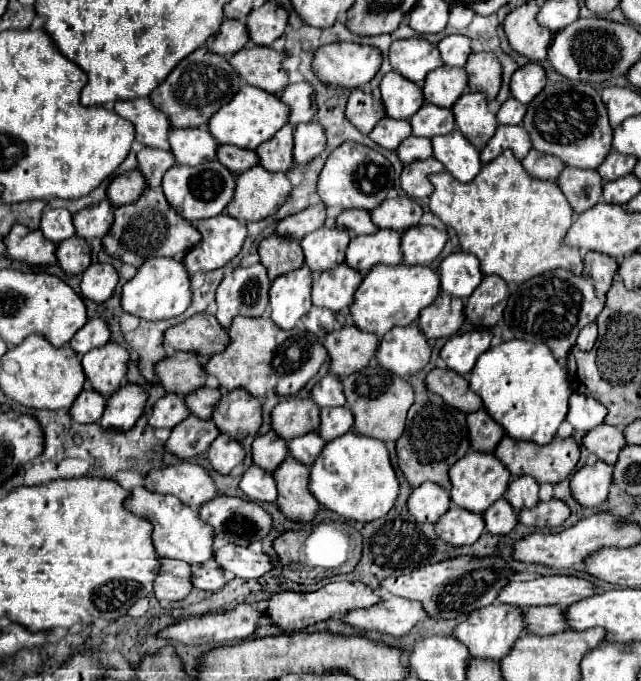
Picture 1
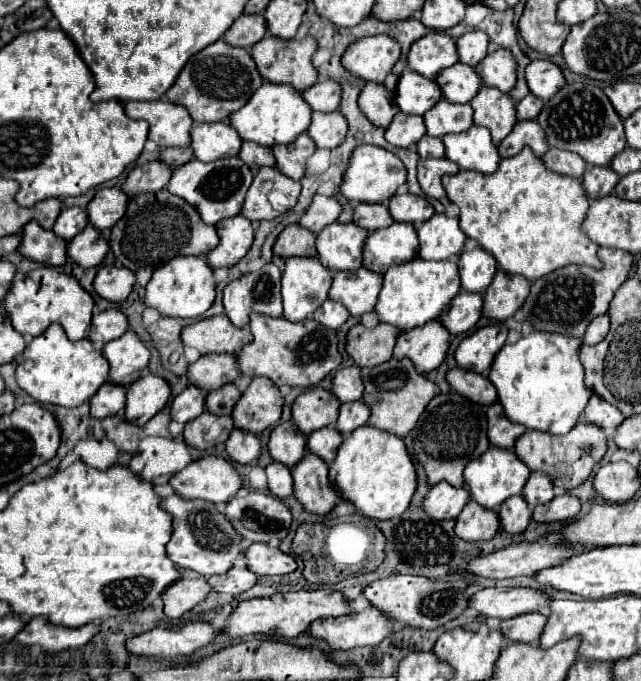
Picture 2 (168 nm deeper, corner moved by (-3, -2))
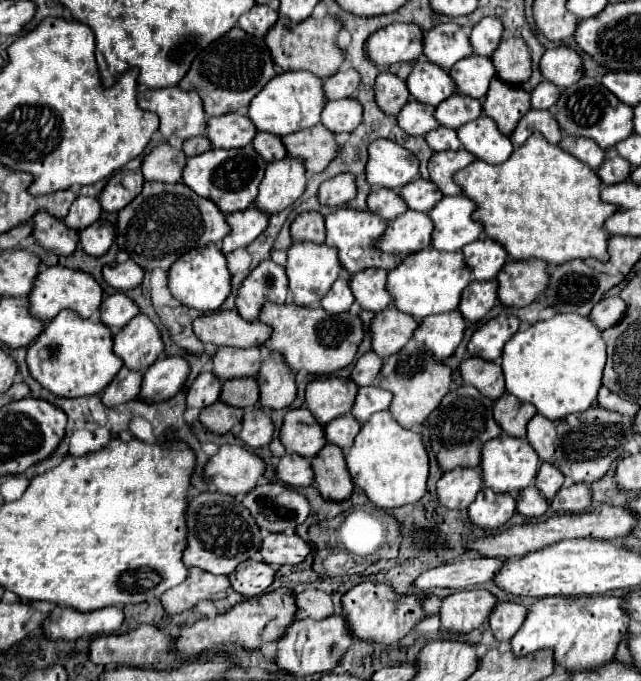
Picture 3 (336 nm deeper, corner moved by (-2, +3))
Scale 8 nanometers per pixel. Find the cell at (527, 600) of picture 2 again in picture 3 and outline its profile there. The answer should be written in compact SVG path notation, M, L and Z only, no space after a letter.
M465 589L443 599L441 629L471 631L477 629L495 609L499 599L487 589Z

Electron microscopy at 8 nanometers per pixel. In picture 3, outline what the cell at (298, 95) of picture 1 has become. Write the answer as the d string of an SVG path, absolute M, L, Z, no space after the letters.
M341 67L335 75L327 77L323 81L323 89L325 89L325 97L327 99L345 99L351 97L355 93L359 85L359 77L357 71L353 71L351 67Z

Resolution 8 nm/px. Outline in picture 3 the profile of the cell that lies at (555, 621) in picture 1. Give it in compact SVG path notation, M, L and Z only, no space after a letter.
M513 601L497 603L497 607L493 609L493 613L489 617L489 625L491 625L495 639L511 641L511 637L517 633L517 629L521 629L525 617L527 617L527 609L523 605L513 603Z

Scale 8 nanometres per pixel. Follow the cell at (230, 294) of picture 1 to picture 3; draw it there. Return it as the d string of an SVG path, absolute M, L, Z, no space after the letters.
M271 259L259 263L241 283L235 309L247 321L255 321L259 317L259 309L265 301L285 303L287 297L287 275L285 267L273 263Z

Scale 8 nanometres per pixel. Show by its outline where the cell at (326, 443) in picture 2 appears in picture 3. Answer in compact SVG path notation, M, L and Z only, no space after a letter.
M343 415L325 425L325 439L327 443L337 445L345 451L349 445L353 445L353 437L359 433L359 429L361 425L351 415Z

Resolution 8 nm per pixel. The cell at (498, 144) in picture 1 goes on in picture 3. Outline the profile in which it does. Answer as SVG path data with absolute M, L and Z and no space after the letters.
M531 109L521 117L521 121L517 123L517 127L509 135L509 139L511 139L513 147L519 147L535 131L541 133L551 145L557 145L561 141L561 137L563 137L561 129L557 129L557 121L553 121L551 111L535 111L535 109Z

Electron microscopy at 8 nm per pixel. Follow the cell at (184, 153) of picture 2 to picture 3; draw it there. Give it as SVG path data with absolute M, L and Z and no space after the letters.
M191 137L191 139L187 139L187 141L183 143L183 153L185 153L187 157L205 153L205 151L209 151L209 149L211 149L211 145L209 145L209 139L207 139L207 137Z

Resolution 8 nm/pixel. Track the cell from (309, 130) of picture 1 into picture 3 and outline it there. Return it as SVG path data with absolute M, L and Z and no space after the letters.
M353 97L327 101L321 113L321 123L331 133L351 133L361 123L361 105L353 101Z

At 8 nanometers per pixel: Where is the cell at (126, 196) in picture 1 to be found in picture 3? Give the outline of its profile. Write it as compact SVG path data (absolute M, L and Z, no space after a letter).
M161 143L143 159L141 171L145 181L177 183L181 179L183 167L185 167L185 155L177 149L171 149L167 143Z

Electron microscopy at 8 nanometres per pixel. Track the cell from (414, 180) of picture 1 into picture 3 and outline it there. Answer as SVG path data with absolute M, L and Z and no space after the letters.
M441 151L441 153L433 153L431 161L429 161L429 171L431 171L431 181L439 187L439 191L445 197L451 195L459 195L461 187L453 183L453 173L467 167L475 157L465 151Z

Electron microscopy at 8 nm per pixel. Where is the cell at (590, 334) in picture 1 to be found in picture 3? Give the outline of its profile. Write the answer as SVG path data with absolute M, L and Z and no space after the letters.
M605 297L593 307L589 319L599 331L603 331L609 325L615 325L623 317L623 313L625 313L625 303L619 297Z

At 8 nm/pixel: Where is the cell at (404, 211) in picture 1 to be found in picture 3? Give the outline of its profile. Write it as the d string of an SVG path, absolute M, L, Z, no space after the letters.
M415 179L407 183L405 187L401 187L399 195L409 209L421 211L421 213L429 213L443 197L437 185L433 185L431 181L423 181L423 179Z

